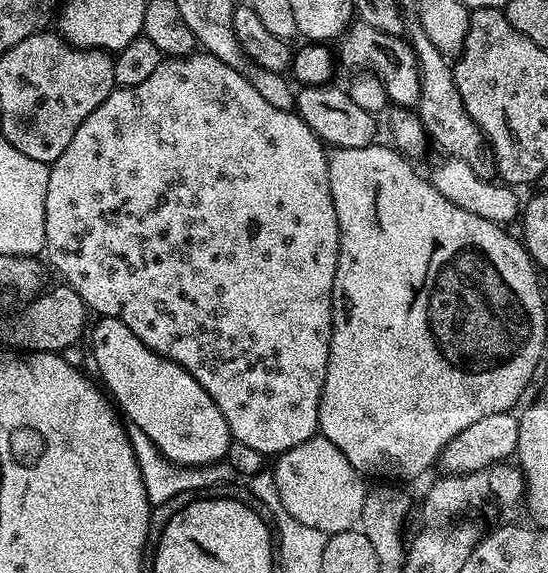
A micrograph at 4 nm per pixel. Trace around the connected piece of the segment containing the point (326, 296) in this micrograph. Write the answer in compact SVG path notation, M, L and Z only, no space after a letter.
M194 51L188 53L186 57L164 58L159 63L159 67L155 67L155 72L144 83L126 89L114 88L113 93L107 95L107 99L103 99L103 103L95 111L91 111L91 115L87 115L87 119L83 119L79 131L75 131L75 139L71 139L71 143L67 143L67 151L63 151L63 155L59 155L59 159L49 165L43 253L44 256L49 256L50 262L48 261L48 264L50 266L53 264L61 272L60 280L64 284L70 285L84 299L86 306L92 312L94 309L94 314L114 317L127 323L127 327L131 327L131 332L139 339L143 339L143 343L148 349L179 363L179 367L188 371L195 379L195 383L199 383L199 387L203 387L203 391L207 391L207 395L211 395L211 399L215 399L215 407L219 407L219 411L223 411L223 419L227 419L229 435L233 441L247 444L252 450L264 455L270 455L270 453L280 455L291 451L293 447L297 447L301 443L306 443L312 437L318 436L319 399L323 391L323 379L327 375L327 359L329 358L331 331L333 330L333 284L335 283L335 267L339 259L339 223L335 215L335 203L331 199L327 149L311 131L311 127L307 127L307 123L303 123L303 119L298 117L296 112L271 107L271 103L267 103L267 99L263 99L263 95L259 95L259 91L255 91L255 87L251 87L248 79L239 71L227 67L227 63L215 59L204 51Z

